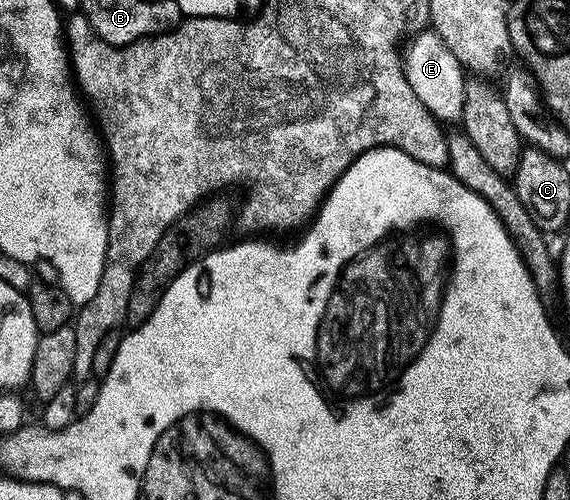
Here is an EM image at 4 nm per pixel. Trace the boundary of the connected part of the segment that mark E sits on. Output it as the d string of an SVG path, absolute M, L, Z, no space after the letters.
M426 30L408 45L407 55L405 51L401 59L403 72L407 74L407 80L413 87L413 93L417 93L421 105L425 105L425 109L429 109L429 113L434 119L439 120L443 125L458 124L463 118L465 105L467 84L465 69L459 64L457 57L453 57L453 53L449 53L445 41L441 41L441 37L435 34L434 30Z

